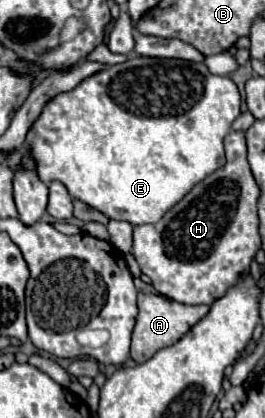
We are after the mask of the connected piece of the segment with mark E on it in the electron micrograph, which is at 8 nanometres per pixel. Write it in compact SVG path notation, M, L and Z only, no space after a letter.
M134 55L128 61L114 65L112 69L98 71L84 79L78 87L74 87L68 93L56 95L42 111L34 127L30 129L30 135L26 137L26 143L30 145L32 157L36 161L38 177L48 185L52 181L60 181L66 185L68 193L74 199L84 201L86 205L102 211L110 219L118 221L128 221L132 225L142 225L142 223L156 223L170 207L174 207L196 183L206 179L210 173L220 169L226 159L224 159L224 137L230 131L232 121L240 115L240 93L238 87L228 79L220 75L212 75L204 63L192 63L192 61L182 61L182 59L158 59L158 57L142 57Z

